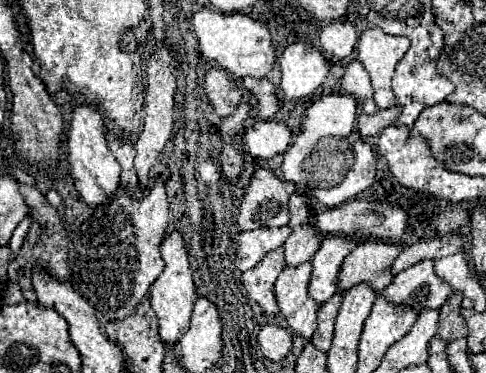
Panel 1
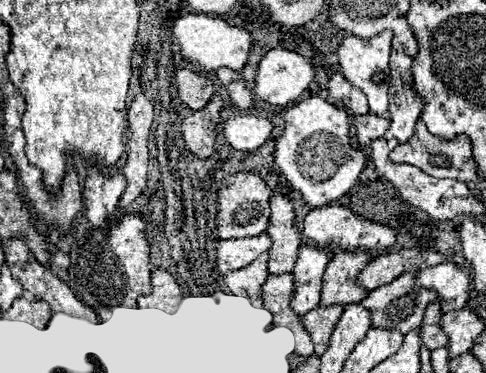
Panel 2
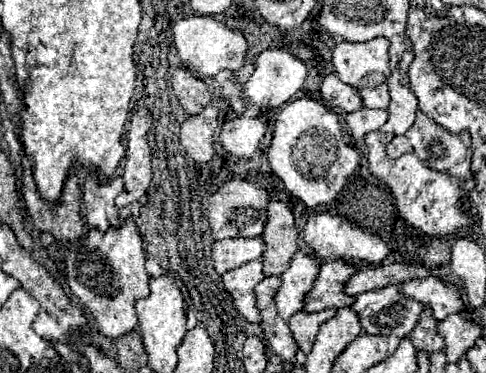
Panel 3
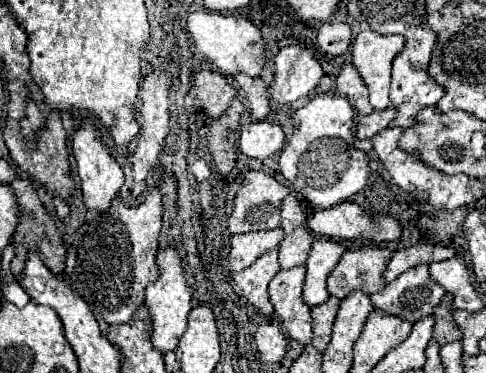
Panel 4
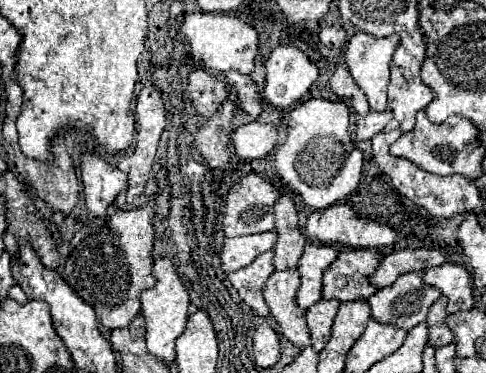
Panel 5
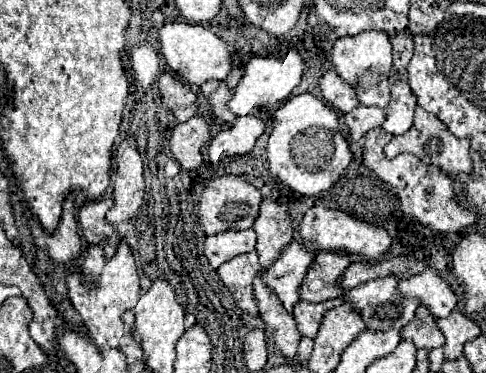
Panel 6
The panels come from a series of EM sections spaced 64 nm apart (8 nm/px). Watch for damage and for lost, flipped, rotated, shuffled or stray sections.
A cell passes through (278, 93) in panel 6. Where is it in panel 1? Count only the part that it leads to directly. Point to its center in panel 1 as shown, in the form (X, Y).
(303, 68)

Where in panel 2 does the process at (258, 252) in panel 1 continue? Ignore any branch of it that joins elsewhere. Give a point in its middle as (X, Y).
(232, 254)

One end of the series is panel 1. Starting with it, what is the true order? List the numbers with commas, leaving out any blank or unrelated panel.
1, 4, 5, 2, 3, 6

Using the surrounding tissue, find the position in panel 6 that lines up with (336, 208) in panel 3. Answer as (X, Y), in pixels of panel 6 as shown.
(337, 199)

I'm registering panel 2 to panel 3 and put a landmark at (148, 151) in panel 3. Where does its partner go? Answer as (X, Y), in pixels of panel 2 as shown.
(143, 149)

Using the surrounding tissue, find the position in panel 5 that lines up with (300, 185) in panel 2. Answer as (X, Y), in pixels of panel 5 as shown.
(297, 189)

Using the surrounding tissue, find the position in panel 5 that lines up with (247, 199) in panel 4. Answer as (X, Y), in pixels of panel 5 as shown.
(247, 199)

